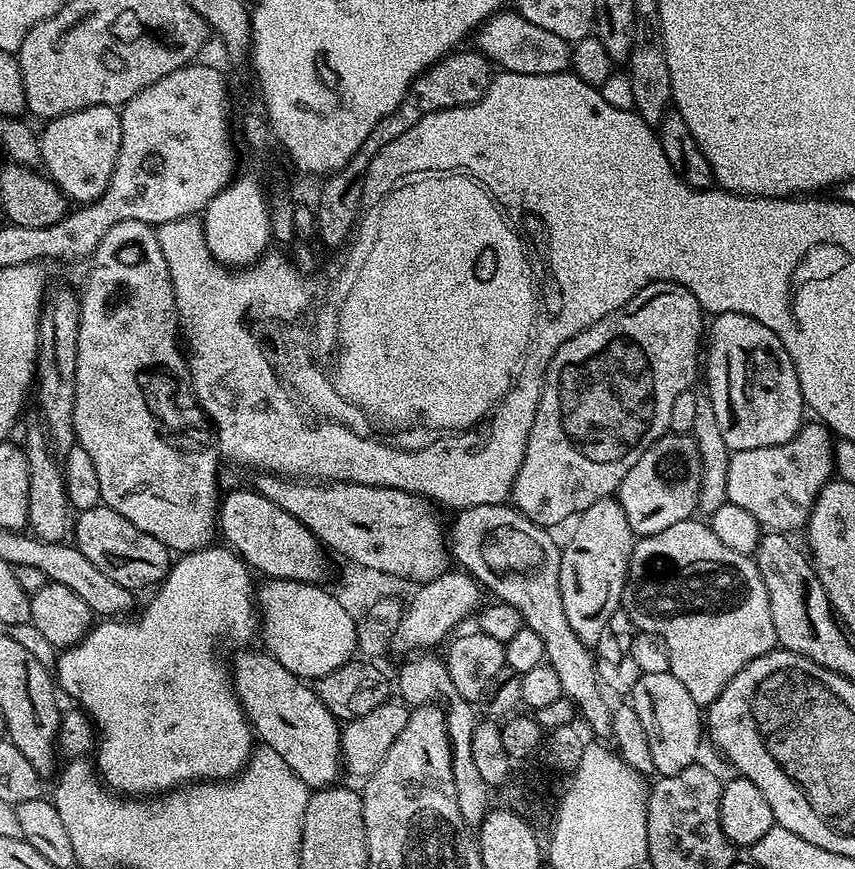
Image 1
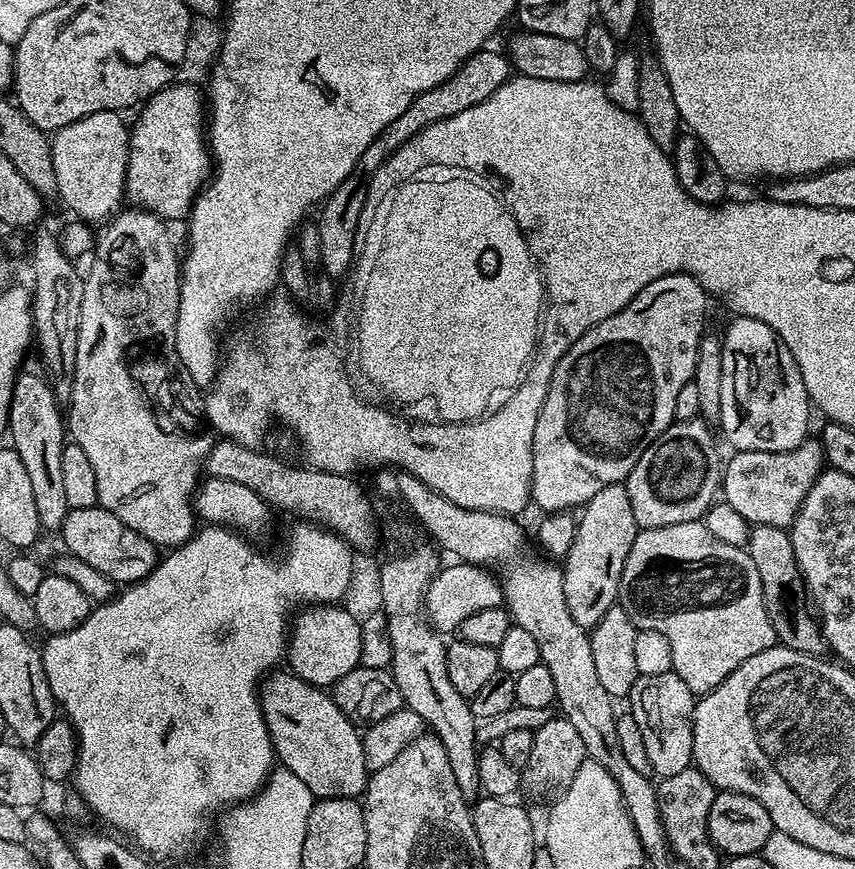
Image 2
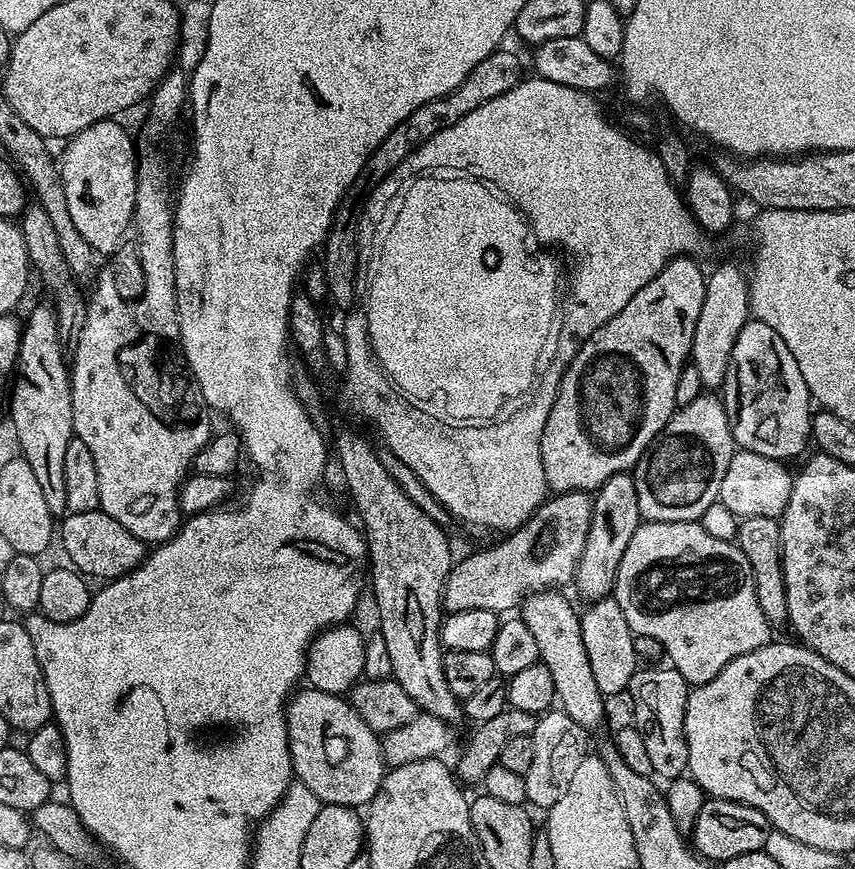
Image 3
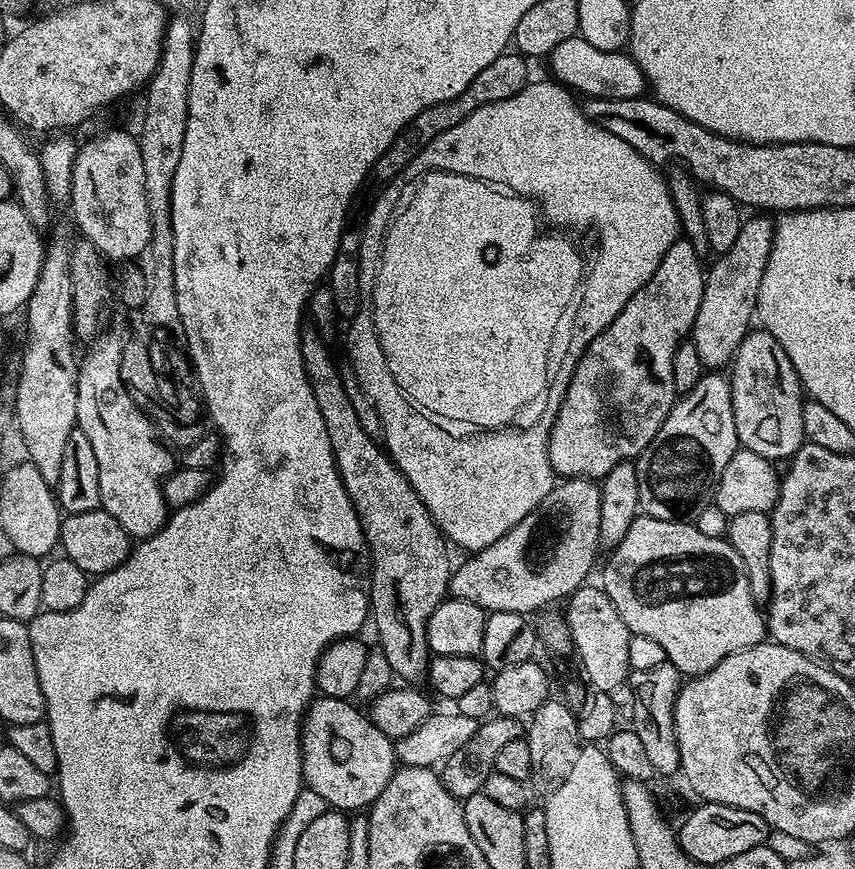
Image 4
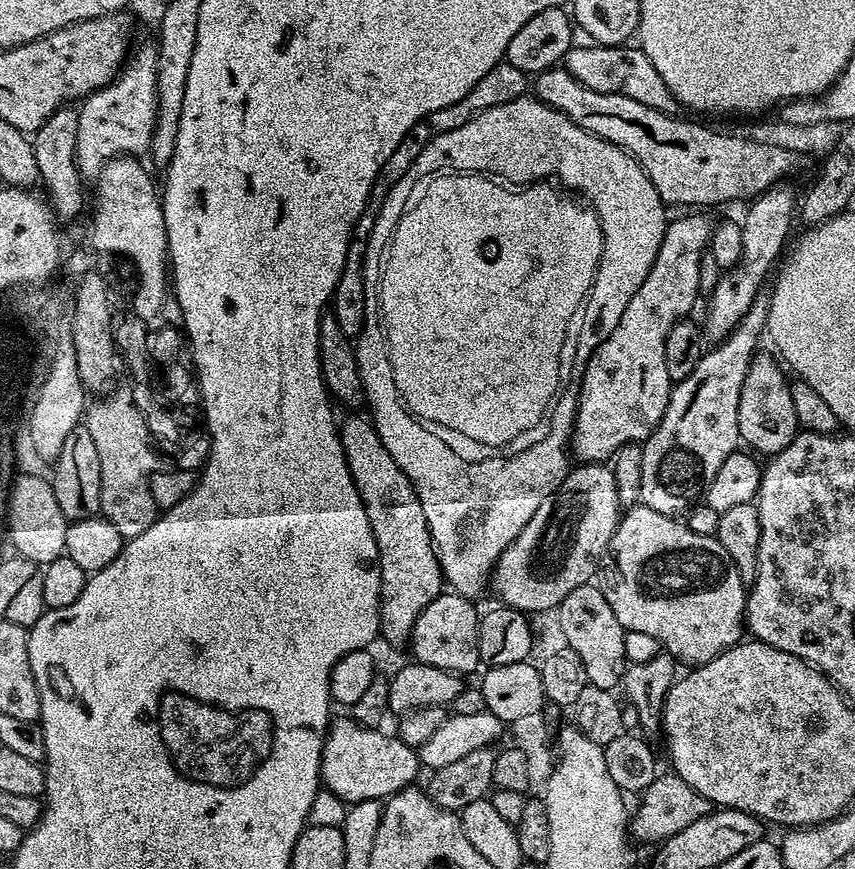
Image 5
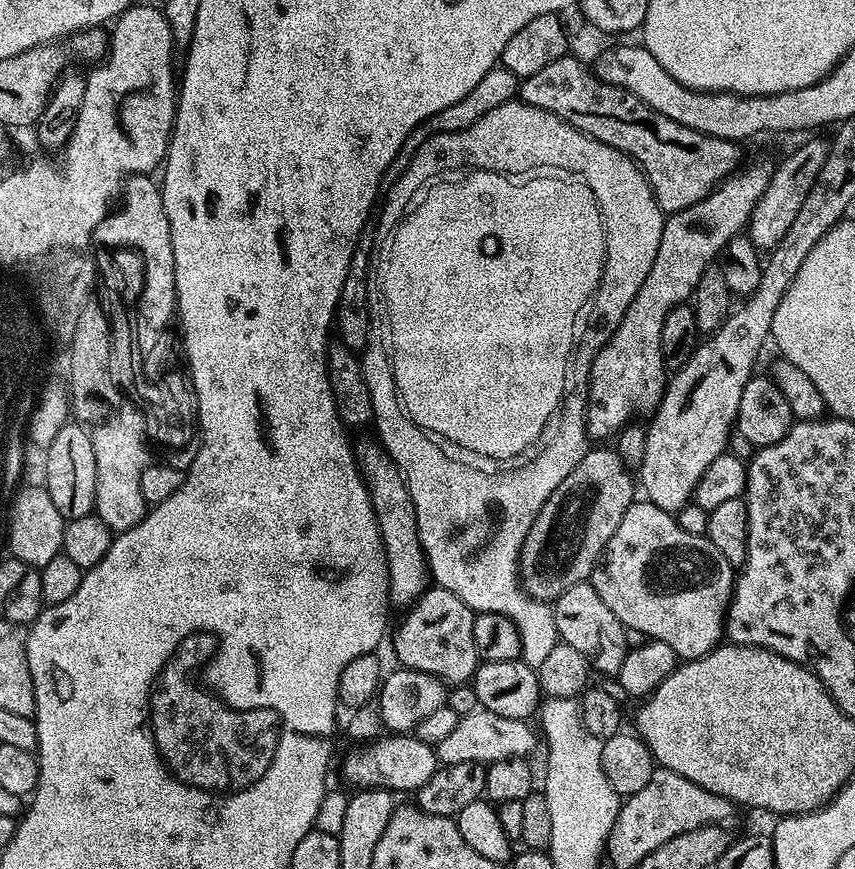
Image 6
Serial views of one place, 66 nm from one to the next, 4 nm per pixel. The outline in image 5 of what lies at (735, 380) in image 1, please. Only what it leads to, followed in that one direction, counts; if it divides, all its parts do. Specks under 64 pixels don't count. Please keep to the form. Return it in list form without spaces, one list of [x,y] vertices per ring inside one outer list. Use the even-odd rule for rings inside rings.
[[[754,362],[742,382],[742,394],[738,402],[740,439],[745,445],[749,444],[749,449],[757,448],[752,449],[757,453],[781,452],[786,446],[790,446],[798,431],[794,402],[790,398],[790,384],[789,381],[784,381],[785,369],[779,363],[776,364]]]

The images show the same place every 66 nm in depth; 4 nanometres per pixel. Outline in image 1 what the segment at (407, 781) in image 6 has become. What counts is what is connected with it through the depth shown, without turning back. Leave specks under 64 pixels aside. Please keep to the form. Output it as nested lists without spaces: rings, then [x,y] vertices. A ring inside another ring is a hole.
[[[252,650],[235,653],[236,661],[231,661],[230,675],[232,687],[236,689],[259,743],[282,757],[286,766],[302,778],[309,790],[333,787],[342,773],[341,721],[326,710],[325,703],[318,698],[315,687],[309,681],[290,674],[290,670],[269,656],[267,651],[248,651]]]

